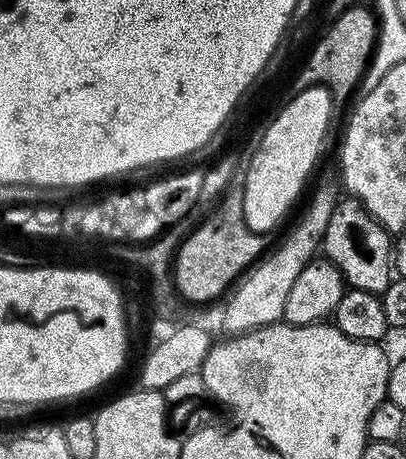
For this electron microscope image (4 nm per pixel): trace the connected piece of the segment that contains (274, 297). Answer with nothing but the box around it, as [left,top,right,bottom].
[222,188,338,335]

